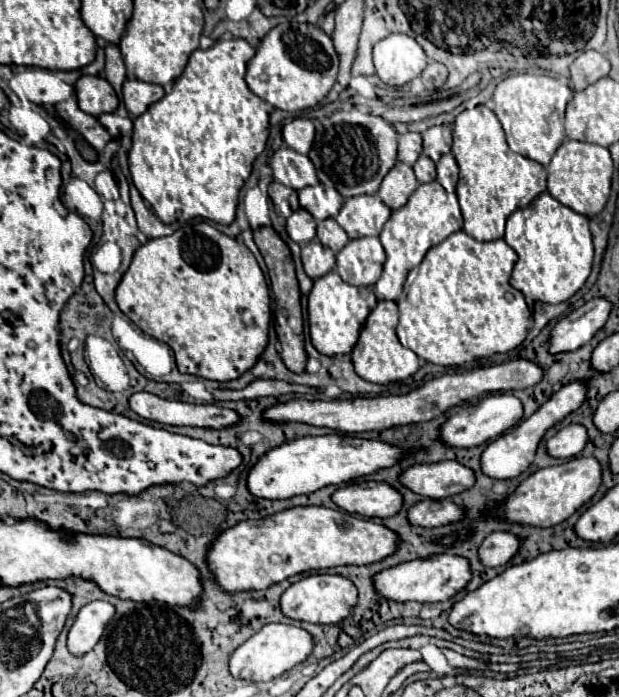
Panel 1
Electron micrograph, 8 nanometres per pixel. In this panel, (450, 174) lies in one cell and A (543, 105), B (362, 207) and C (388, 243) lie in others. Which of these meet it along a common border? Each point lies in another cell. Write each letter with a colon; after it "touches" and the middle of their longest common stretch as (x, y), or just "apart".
A: apart
B: apart
C: touches (443, 188)

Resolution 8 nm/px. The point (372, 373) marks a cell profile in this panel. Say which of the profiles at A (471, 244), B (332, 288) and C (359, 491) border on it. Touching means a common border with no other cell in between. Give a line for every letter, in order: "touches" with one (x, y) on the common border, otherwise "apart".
A: touches (401, 343)
B: touches (362, 326)
C: apart

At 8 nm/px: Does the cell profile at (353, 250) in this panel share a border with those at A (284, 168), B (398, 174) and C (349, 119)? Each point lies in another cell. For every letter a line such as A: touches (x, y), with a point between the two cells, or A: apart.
A: apart
B: apart
C: apart

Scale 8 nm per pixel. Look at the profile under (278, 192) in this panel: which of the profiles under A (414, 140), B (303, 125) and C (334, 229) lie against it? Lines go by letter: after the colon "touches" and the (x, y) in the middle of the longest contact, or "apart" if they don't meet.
A: apart
B: apart
C: apart

